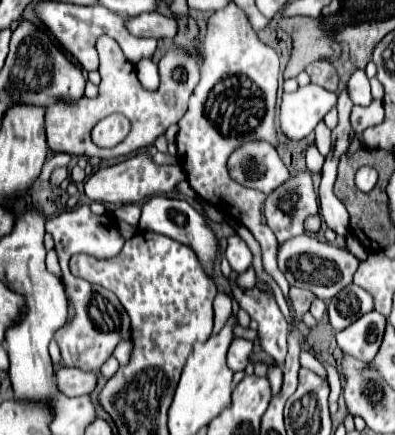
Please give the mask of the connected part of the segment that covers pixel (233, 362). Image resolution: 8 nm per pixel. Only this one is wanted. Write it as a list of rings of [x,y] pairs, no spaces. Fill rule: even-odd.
[[[235,339],[233,345],[229,347],[229,353],[227,353],[227,365],[233,371],[243,371],[249,365],[251,353],[253,353],[253,341]]]

